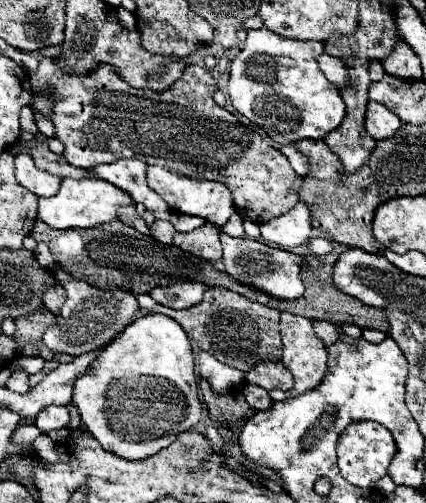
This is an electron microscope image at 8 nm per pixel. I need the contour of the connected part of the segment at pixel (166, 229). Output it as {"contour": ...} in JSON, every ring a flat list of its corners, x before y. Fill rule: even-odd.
{"contour":[[155,221,155,225,151,227,151,233,157,241,161,243,171,243,173,241,173,235,175,235,175,227,171,225,171,221]]}

